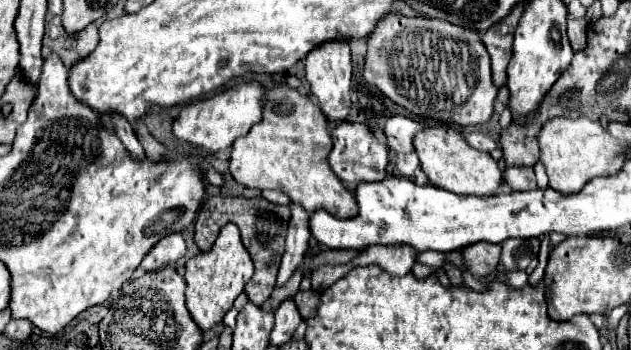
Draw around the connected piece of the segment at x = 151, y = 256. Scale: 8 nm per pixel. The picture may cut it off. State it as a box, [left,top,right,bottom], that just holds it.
[140,233,186,271]

